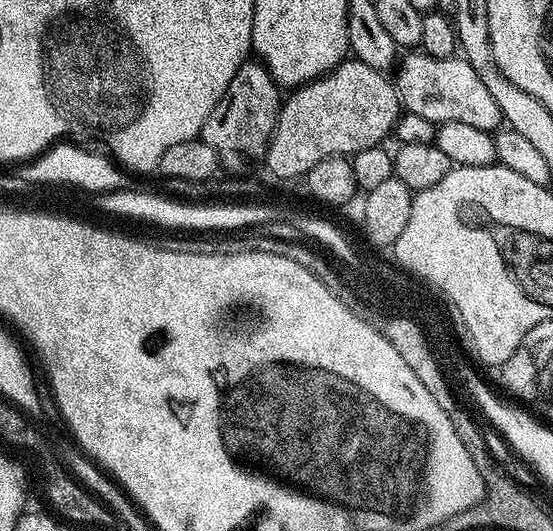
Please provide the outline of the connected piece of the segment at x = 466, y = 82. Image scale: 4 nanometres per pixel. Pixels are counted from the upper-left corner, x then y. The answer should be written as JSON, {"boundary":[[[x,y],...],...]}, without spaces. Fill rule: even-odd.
{"boundary":[[[423,49],[413,50],[405,55],[408,56],[399,60],[394,71],[396,92],[400,94],[404,111],[418,113],[418,117],[426,117],[426,121],[437,125],[462,121],[462,125],[470,125],[489,133],[495,132],[501,126],[500,110],[494,97],[486,93],[482,77],[474,73],[467,59],[456,55],[434,57],[427,55]]]}

